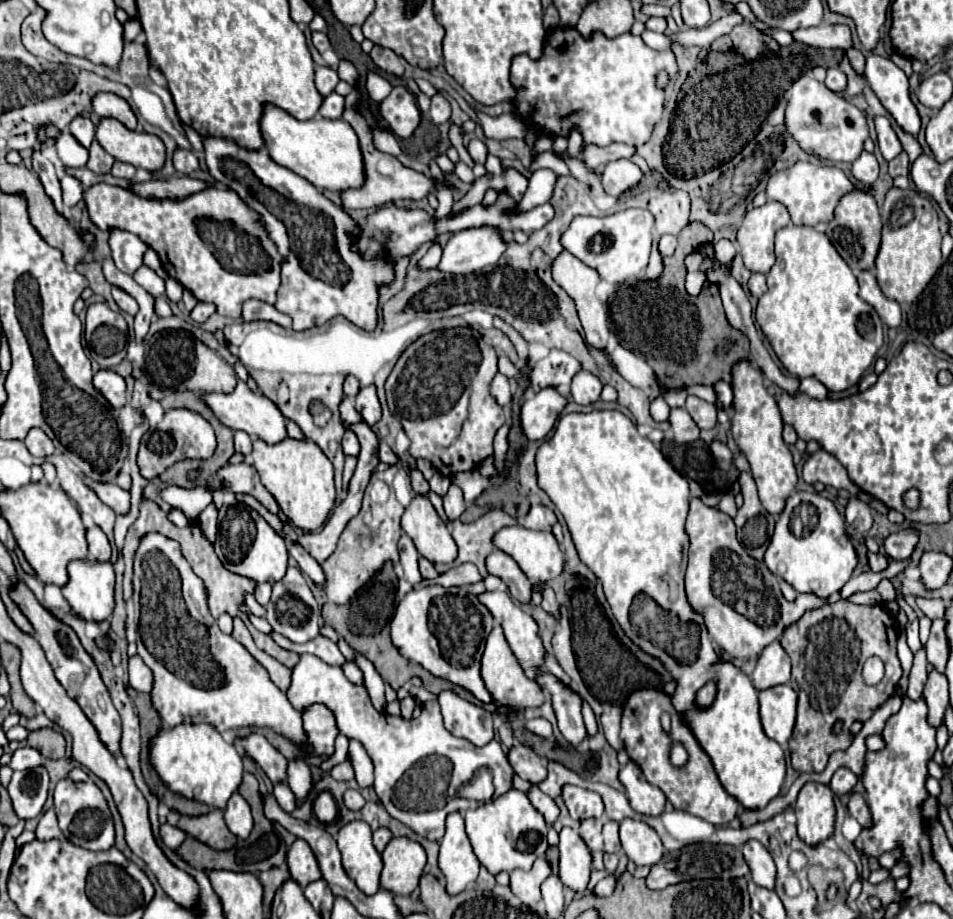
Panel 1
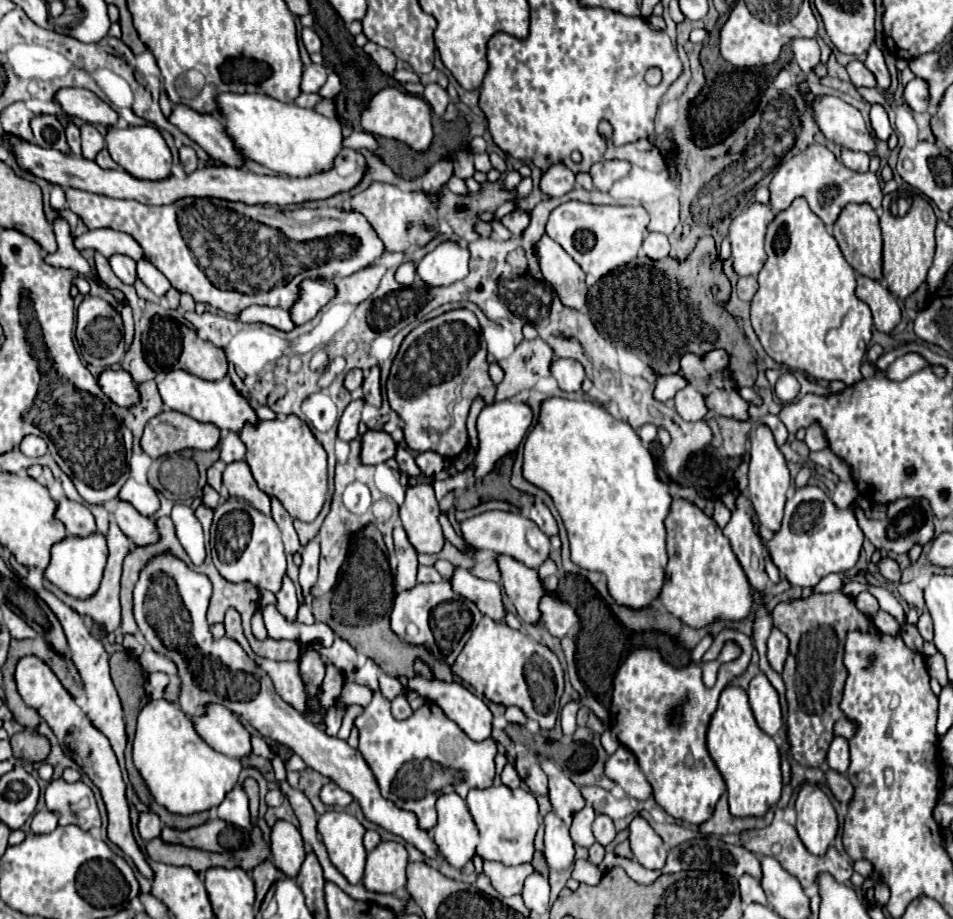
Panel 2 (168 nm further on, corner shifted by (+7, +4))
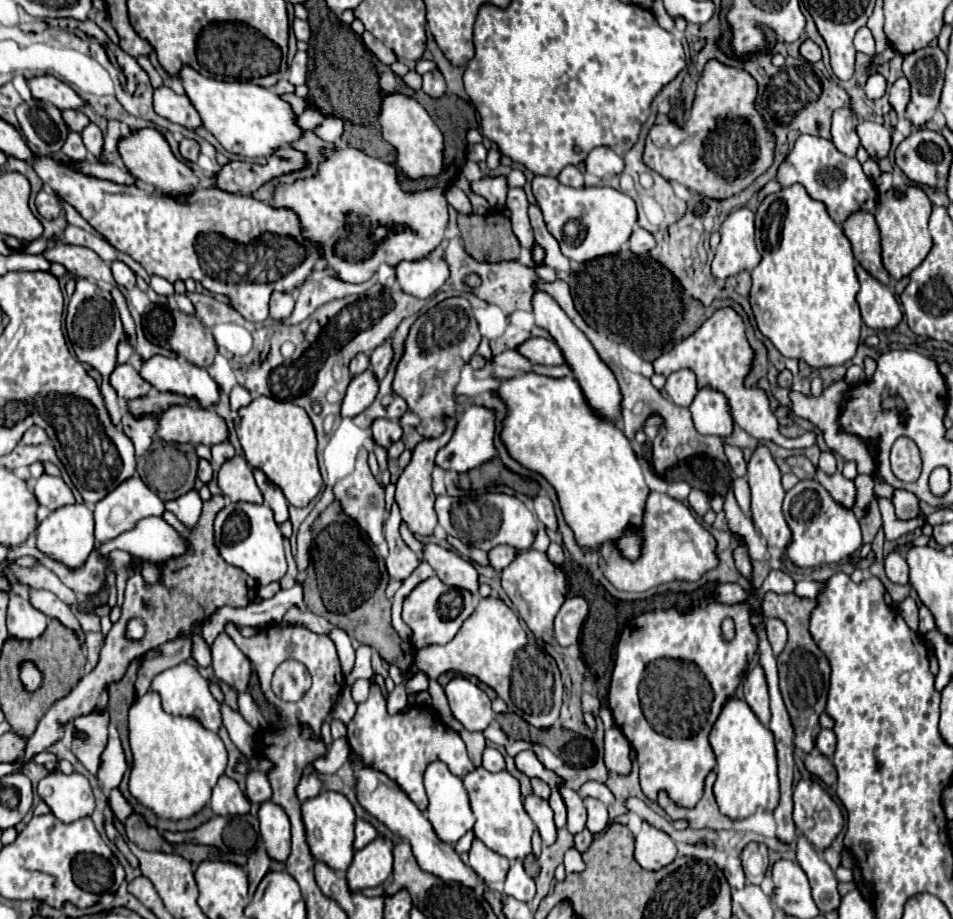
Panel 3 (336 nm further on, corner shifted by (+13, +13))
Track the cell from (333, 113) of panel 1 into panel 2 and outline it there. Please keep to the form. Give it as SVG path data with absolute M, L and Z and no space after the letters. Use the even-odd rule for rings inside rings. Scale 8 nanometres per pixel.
M300 93L300 95L294 99L296 105L306 107L306 109L314 109L314 105L316 105L318 101L322 101L322 97L316 95L316 93L312 93L312 95L308 95L308 93Z

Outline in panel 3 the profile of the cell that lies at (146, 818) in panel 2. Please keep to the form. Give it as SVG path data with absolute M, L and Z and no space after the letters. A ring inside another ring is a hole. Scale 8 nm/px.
M114 788L114 792L110 792L110 808L112 808L112 812L114 812L122 822L134 812L134 808L130 806L130 802L120 794L118 788Z

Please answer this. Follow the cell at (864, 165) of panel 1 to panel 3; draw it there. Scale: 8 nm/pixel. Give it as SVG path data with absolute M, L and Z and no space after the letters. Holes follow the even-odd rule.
M840 108L832 116L832 142L844 156L856 156L860 148L856 124L858 124L858 116L854 110Z

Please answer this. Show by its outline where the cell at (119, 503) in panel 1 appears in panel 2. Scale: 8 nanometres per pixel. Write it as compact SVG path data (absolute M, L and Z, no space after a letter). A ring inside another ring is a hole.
M118 501L116 511L114 511L114 519L116 519L118 527L122 529L122 533L136 547L154 545L160 539L156 521L140 517L140 513L136 513L136 509L132 509L132 505L120 505L120 501Z

